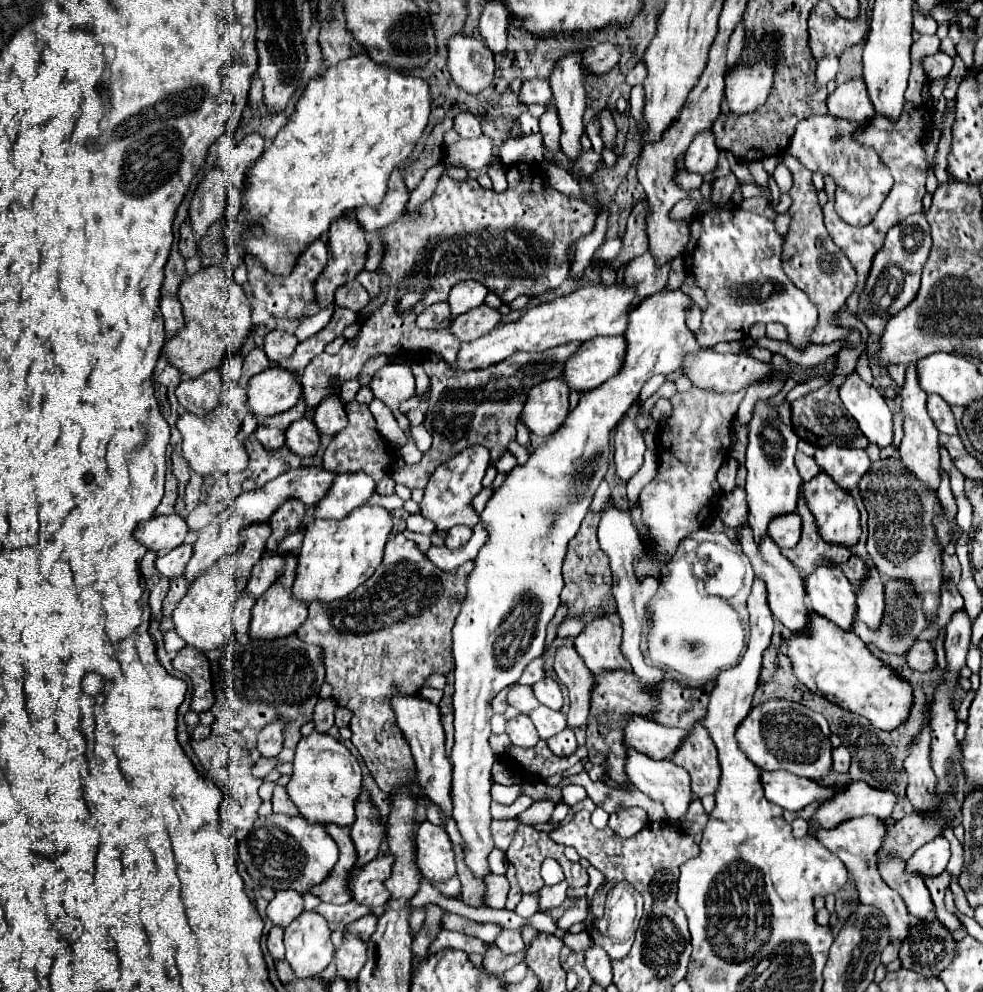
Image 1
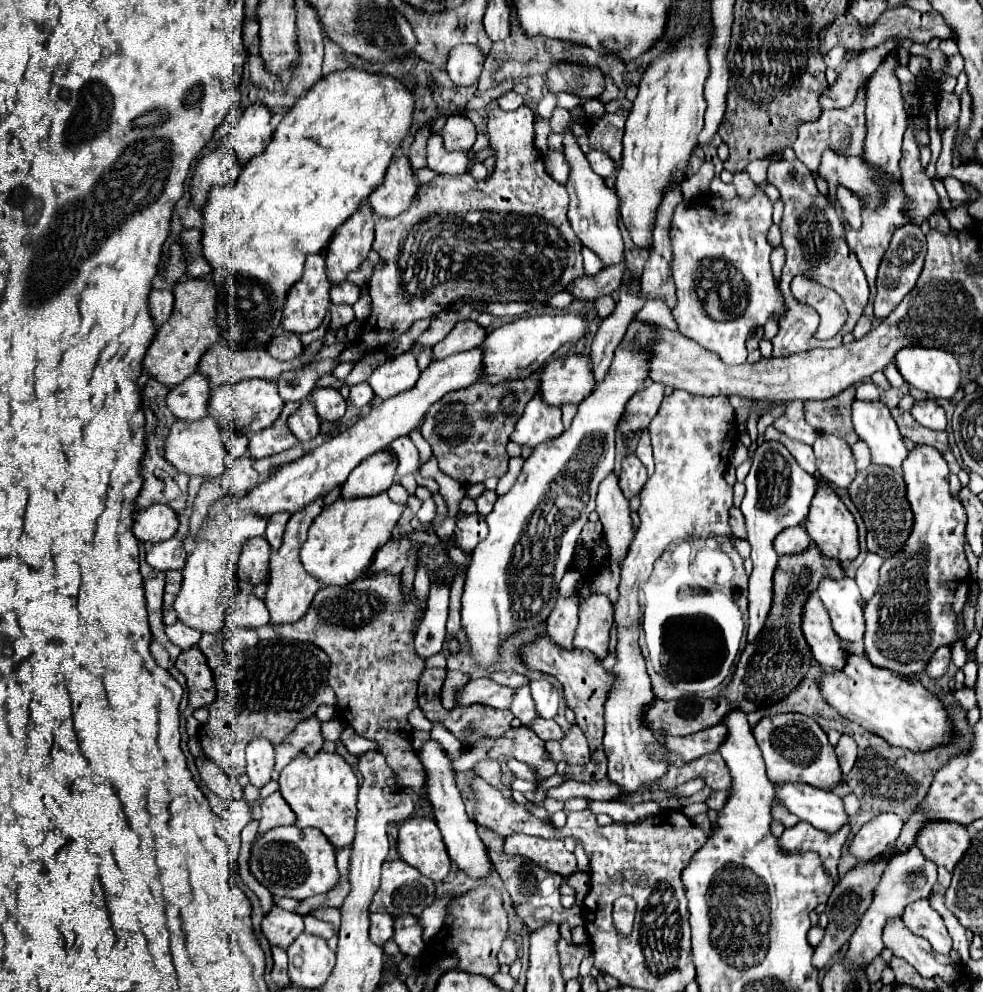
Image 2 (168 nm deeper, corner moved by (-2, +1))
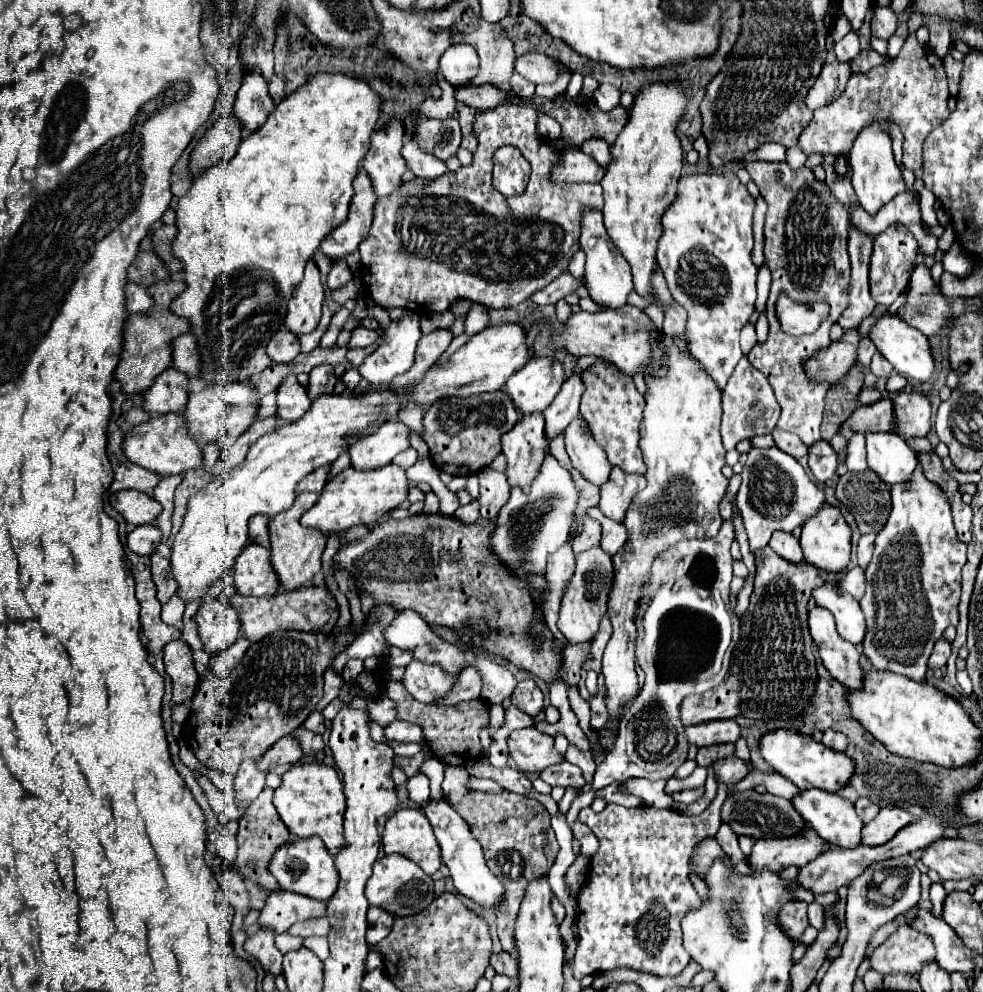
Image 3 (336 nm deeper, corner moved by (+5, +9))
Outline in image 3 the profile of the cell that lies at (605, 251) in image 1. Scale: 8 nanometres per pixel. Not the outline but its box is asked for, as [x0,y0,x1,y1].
[569,250,585,278]

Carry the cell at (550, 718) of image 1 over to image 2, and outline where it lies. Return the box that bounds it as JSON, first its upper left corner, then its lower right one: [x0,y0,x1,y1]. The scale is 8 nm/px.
[508,682,536,724]

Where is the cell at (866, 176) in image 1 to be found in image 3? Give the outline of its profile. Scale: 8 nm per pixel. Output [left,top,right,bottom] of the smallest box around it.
[799,34,949,174]

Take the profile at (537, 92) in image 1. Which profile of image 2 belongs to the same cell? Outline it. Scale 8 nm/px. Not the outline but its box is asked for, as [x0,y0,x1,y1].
[496,92,522,110]

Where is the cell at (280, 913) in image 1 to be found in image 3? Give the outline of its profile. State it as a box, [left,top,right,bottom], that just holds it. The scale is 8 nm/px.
[245,926,283,974]

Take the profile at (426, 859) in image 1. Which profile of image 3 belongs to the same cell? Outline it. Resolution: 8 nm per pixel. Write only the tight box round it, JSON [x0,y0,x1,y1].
[381,808,441,874]

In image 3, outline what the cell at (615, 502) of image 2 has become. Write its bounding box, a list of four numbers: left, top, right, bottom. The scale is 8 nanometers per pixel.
[565,418,611,486]

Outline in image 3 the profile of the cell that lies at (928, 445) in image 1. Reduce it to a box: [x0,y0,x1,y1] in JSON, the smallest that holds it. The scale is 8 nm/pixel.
[861,464,967,682]

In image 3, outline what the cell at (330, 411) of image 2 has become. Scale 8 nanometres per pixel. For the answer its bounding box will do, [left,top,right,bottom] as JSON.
[307,364,337,400]

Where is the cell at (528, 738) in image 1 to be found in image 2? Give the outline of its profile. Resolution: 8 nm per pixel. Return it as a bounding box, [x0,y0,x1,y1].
[488,726,556,780]

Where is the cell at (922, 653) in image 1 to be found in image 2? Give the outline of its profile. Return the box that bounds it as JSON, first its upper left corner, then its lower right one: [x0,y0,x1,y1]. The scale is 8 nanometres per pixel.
[926,646,950,678]

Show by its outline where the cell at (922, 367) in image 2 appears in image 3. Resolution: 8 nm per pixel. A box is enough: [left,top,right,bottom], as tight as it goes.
[869,316,935,382]

